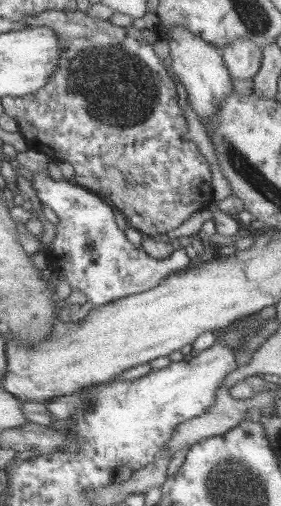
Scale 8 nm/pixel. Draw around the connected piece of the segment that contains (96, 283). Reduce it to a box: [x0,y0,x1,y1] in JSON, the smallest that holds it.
[30,170,193,323]

